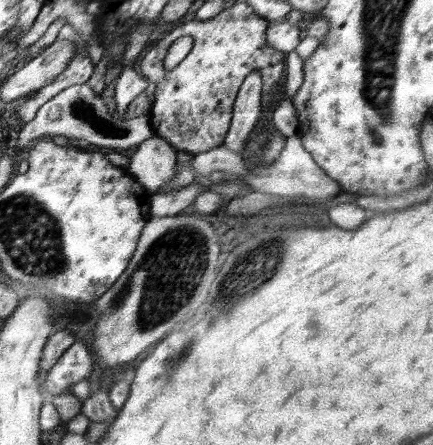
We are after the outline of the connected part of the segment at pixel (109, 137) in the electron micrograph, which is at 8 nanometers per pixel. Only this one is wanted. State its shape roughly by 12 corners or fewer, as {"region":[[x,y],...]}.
{"region":[[86,83],[63,88],[23,125],[40,136],[125,150],[156,134],[150,115],[110,114]]}

